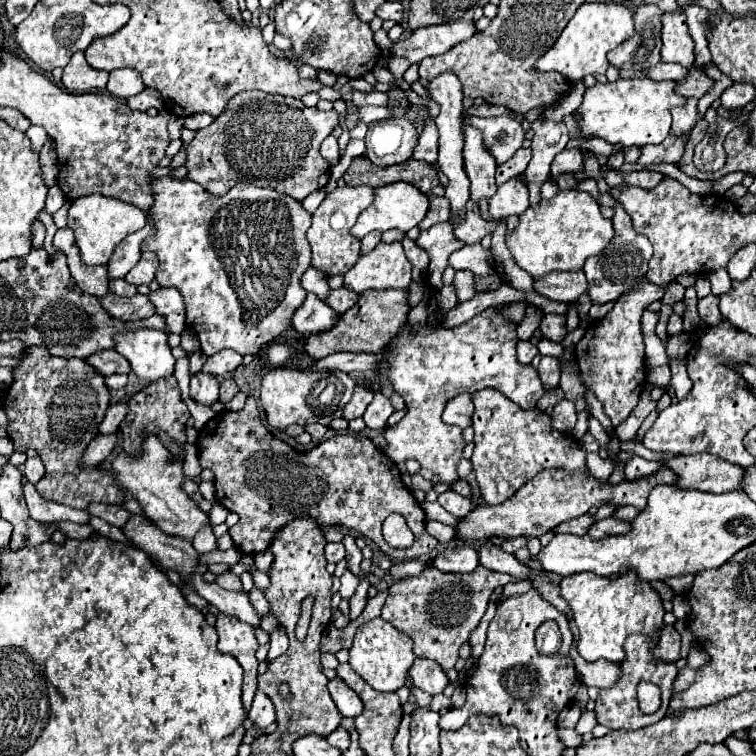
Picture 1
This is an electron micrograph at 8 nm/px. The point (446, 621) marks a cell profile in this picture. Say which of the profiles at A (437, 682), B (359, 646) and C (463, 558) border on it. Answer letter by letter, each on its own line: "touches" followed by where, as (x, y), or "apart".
A: touches (434, 661)
B: touches (401, 632)
C: touches (452, 572)

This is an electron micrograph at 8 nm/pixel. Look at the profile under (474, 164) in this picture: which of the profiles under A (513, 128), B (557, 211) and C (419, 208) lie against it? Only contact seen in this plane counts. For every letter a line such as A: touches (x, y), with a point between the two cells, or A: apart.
A: touches (482, 139)
B: apart
C: apart

